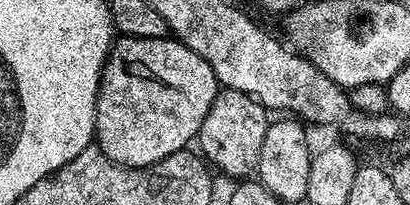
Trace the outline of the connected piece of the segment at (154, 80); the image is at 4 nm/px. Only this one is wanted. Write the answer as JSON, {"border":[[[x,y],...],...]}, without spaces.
{"border":[[[113,45],[100,74],[100,90],[96,94],[95,145],[107,158],[121,164],[157,165],[163,158],[185,149],[189,145],[188,141],[191,143],[205,129],[214,103],[196,102],[196,106],[192,106],[192,98],[200,98],[200,94],[188,94],[188,90],[180,90],[180,82],[172,82],[172,78],[160,78],[160,74],[156,74],[156,70],[148,70],[144,62],[136,62],[136,58],[124,58],[119,48]]]}

